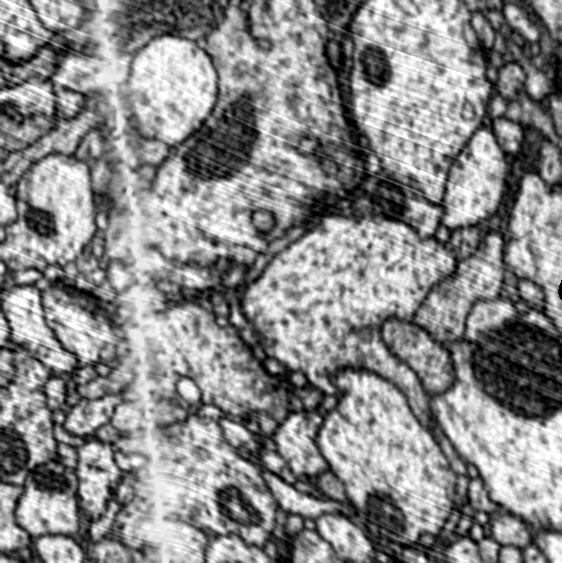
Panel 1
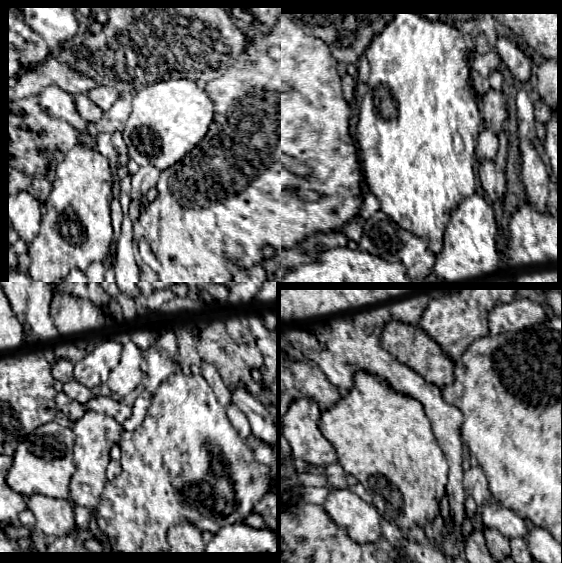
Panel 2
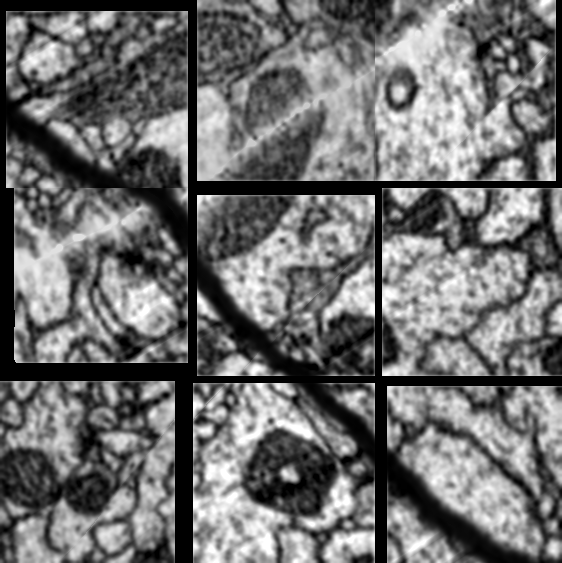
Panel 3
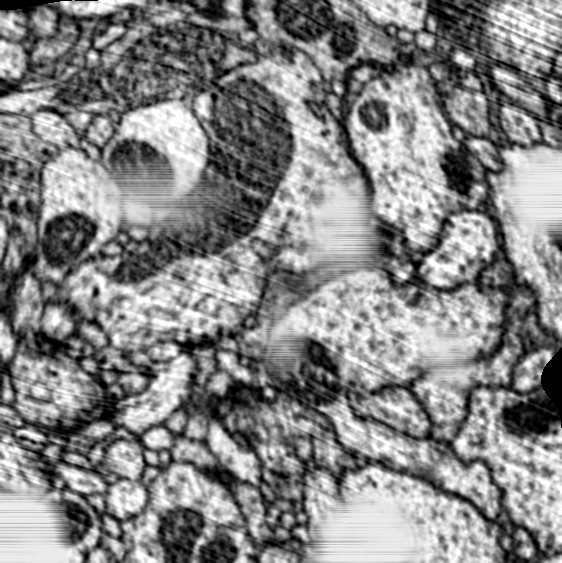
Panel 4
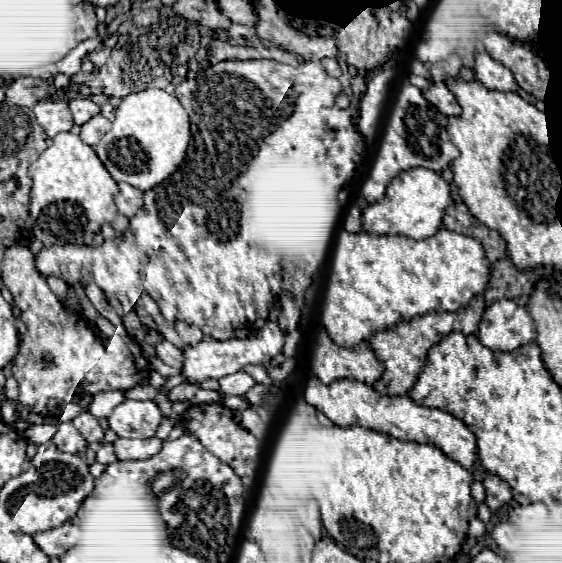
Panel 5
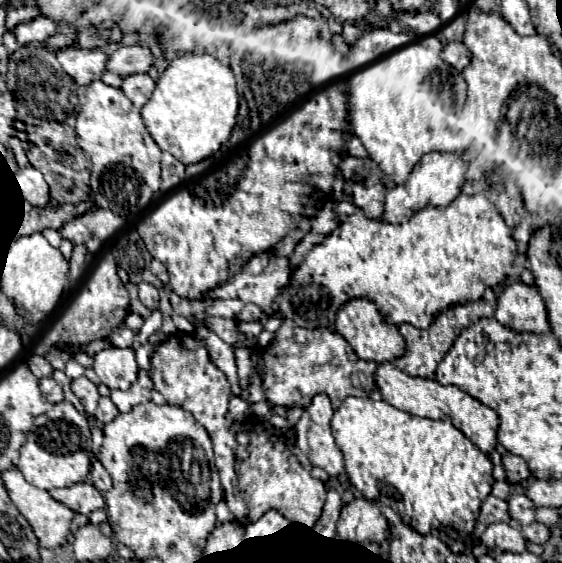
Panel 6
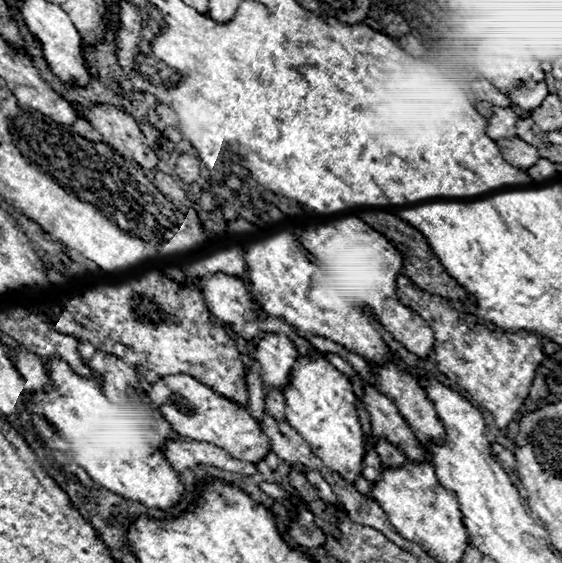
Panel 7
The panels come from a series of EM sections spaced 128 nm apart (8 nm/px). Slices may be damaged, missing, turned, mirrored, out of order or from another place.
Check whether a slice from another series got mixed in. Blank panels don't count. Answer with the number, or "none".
7

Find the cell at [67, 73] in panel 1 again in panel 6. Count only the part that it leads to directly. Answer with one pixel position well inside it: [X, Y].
[137, 88]

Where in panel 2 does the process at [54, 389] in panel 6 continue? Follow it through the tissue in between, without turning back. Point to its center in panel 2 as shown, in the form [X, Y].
[104, 405]

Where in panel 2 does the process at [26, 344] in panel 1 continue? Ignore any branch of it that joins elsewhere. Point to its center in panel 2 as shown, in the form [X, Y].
[31, 297]

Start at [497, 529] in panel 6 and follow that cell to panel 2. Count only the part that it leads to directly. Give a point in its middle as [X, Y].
[478, 556]

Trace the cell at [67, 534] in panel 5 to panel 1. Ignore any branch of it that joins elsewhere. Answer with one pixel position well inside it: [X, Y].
[63, 554]

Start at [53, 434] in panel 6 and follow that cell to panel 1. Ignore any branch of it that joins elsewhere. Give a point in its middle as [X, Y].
[51, 507]

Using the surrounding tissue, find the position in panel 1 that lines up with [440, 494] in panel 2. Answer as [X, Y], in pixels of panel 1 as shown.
[454, 514]

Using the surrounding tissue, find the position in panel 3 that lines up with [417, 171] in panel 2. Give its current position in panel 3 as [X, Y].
[427, 157]

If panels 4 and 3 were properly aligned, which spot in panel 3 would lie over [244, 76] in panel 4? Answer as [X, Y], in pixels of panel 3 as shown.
[286, 61]

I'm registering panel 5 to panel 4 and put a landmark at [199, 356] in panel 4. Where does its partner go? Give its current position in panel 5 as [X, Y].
[227, 345]

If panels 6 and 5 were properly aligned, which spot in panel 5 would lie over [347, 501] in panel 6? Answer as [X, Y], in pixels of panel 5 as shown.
[318, 549]

